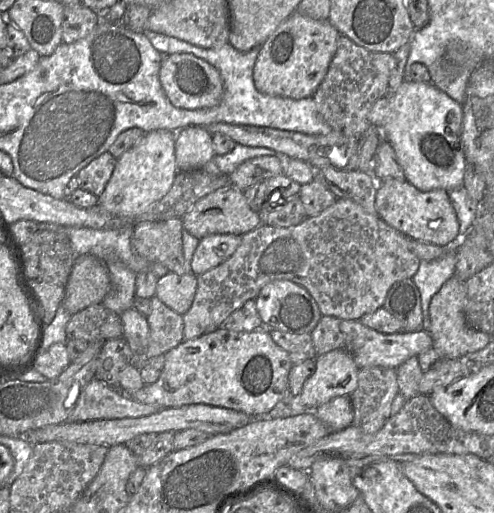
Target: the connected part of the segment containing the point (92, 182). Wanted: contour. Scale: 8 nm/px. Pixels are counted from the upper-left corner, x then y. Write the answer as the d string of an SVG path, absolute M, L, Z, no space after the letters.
M109 152L92 160L76 175L79 188L93 193L99 198L112 176L116 162L117 159Z

